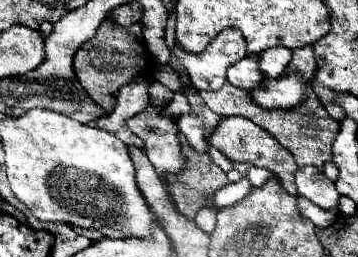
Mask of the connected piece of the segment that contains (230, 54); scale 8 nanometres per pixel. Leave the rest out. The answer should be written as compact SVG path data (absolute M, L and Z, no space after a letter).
M224 29L202 53L186 53L178 45L172 53L198 91L216 91L226 83L226 69L246 57L246 41L238 29Z

